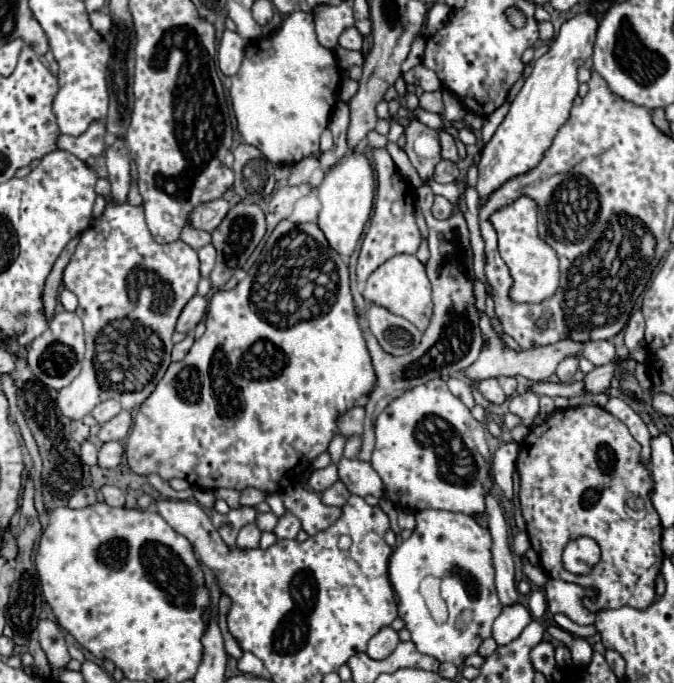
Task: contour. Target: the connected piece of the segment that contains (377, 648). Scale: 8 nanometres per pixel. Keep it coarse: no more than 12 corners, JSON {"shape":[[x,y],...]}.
{"shape":[[388,625],[370,639],[366,653],[384,659],[400,643]]}

